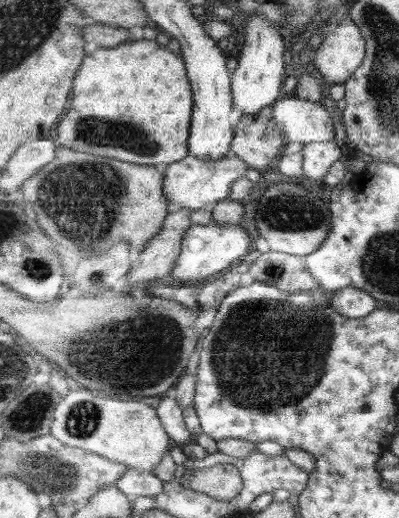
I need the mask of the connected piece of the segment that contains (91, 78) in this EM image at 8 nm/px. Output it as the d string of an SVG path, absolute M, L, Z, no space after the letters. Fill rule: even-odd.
M154 40L128 41L115 48L99 49L83 60L75 76L73 108L58 124L57 143L79 152L89 152L103 157L123 160L138 165L153 165L165 172L174 162L181 162L190 154L187 146L194 116L194 88L185 68L186 59L173 54L165 45Z

